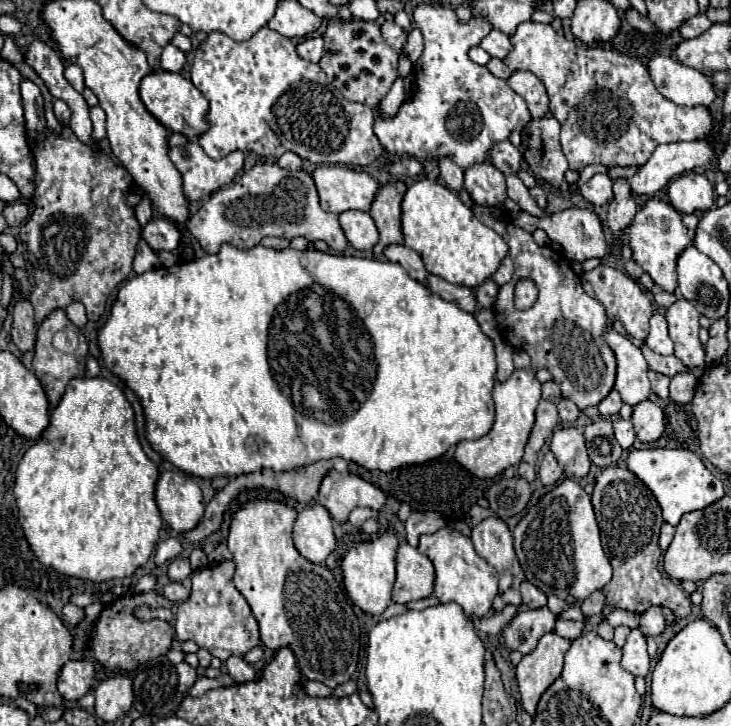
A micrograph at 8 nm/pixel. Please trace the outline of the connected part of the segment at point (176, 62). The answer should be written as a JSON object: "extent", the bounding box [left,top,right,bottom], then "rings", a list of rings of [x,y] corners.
{"extent":[161,43,185,73],"rings":[[[169,43],[161,53],[161,67],[171,73],[179,73],[183,65],[185,65],[185,53]]]}

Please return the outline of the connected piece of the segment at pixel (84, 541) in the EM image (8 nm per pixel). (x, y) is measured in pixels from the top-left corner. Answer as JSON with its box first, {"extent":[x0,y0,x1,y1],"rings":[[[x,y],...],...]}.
{"extent":[13,377,163,583],"rings":[[[81,377],[81,379],[71,379],[69,387],[65,389],[59,405],[51,411],[49,417],[49,425],[47,429],[41,433],[41,437],[27,449],[27,453],[23,455],[17,473],[15,473],[15,487],[13,487],[13,495],[15,495],[15,503],[17,503],[17,511],[19,511],[19,523],[23,527],[23,535],[31,547],[31,551],[35,553],[35,557],[45,565],[55,569],[61,575],[67,577],[75,577],[75,579],[87,579],[93,583],[103,583],[109,579],[119,579],[119,577],[129,577],[133,575],[133,571],[141,565],[147,563],[155,541],[159,537],[159,529],[163,525],[161,513],[157,509],[155,503],[155,483],[159,477],[159,469],[157,465],[145,455],[139,439],[137,439],[137,429],[135,429],[135,415],[133,415],[133,407],[131,403],[125,399],[123,391],[113,385],[111,381],[103,379],[103,377]]]}

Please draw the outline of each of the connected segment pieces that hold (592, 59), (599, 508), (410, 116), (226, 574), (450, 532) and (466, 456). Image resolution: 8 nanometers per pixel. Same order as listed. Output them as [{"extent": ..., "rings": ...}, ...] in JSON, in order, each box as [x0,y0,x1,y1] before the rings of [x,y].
[{"extent":[503,21,713,171],"rings":[[[533,21],[519,23],[511,43],[513,49],[503,61],[513,71],[531,71],[545,83],[551,101],[549,109],[561,123],[561,151],[567,157],[571,171],[583,171],[591,163],[601,163],[605,167],[645,165],[657,145],[703,139],[713,129],[713,115],[709,107],[683,107],[665,99],[653,85],[649,69],[641,61],[635,61],[623,53],[603,47],[593,49],[577,45],[575,41],[567,41],[563,35],[557,35],[551,25]]]},{"extent":[593,467,691,619],"rings":[[[607,467],[595,481],[593,507],[601,529],[603,549],[613,565],[613,579],[603,587],[607,605],[645,613],[649,607],[669,607],[677,619],[691,615],[691,601],[687,593],[675,585],[663,571],[659,571],[659,529],[663,525],[661,507],[643,481],[639,481],[625,467]]]},{"extent":[373,3,531,169],"rings":[[[421,3],[415,9],[415,27],[425,37],[425,49],[415,63],[417,91],[411,101],[399,107],[395,117],[385,117],[379,105],[373,107],[373,129],[389,155],[431,159],[449,155],[461,169],[489,161],[489,147],[509,139],[511,131],[529,123],[531,113],[527,103],[507,85],[497,79],[487,67],[473,63],[467,51],[479,45],[491,31],[485,19],[471,19],[461,25],[451,7],[439,3]]]},{"extent":[175,561,259,661],"rings":[[[221,561],[201,571],[193,571],[193,589],[185,603],[179,605],[175,617],[177,639],[193,639],[199,647],[205,647],[213,657],[227,661],[231,655],[243,657],[245,651],[259,645],[259,625],[253,617],[245,597],[233,585],[235,565],[233,561]]]},{"extent":[417,525,497,617],"rings":[[[447,525],[431,535],[421,535],[417,549],[427,555],[435,565],[435,597],[441,603],[455,601],[463,607],[467,615],[483,617],[491,611],[491,603],[497,597],[497,571],[477,555],[469,537],[465,537],[457,527]]]},{"extent":[455,369,541,479],"rings":[[[515,369],[515,373],[505,383],[495,383],[493,401],[495,401],[495,425],[491,431],[475,441],[459,441],[455,449],[455,459],[469,473],[479,479],[491,479],[501,475],[507,467],[521,463],[523,447],[529,439],[529,433],[535,423],[535,409],[541,399],[541,383],[535,379],[533,369]]]}]

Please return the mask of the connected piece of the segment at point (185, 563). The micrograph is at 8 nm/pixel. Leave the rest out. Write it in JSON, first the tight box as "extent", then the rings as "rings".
{"extent":[169,557,191,581],"rings":[[[177,557],[177,559],[173,559],[171,561],[171,565],[169,565],[169,577],[173,579],[173,581],[183,581],[187,575],[191,575],[191,563],[189,563],[189,559],[185,559],[185,557]]]}

